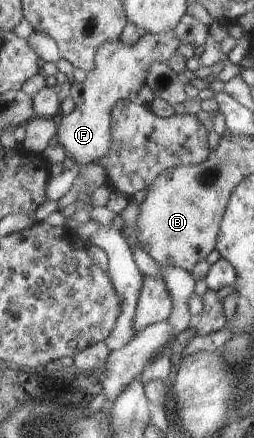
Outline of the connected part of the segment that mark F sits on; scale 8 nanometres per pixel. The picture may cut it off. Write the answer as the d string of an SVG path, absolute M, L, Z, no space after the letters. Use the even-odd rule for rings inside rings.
M139 28L138 33L140 38L132 48L128 48L122 40L106 42L106 46L102 46L97 54L96 68L87 73L84 82L74 82L70 87L75 108L57 119L58 134L55 140L66 155L74 159L75 165L80 166L78 174L82 174L82 170L90 164L101 164L102 157L112 150L111 118L114 106L123 100L135 102L138 92L146 84L150 64L156 60L169 62L182 46L175 30L166 34L150 34L144 28Z

